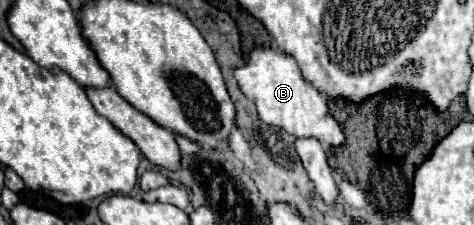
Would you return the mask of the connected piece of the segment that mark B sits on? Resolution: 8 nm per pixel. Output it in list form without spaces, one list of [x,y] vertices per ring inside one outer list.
[[[255,48],[245,66],[235,70],[235,80],[243,96],[255,102],[257,114],[265,124],[277,126],[295,138],[317,138],[331,148],[339,148],[345,142],[339,124],[329,114],[327,98],[309,86],[303,80],[297,62],[277,48]]]

